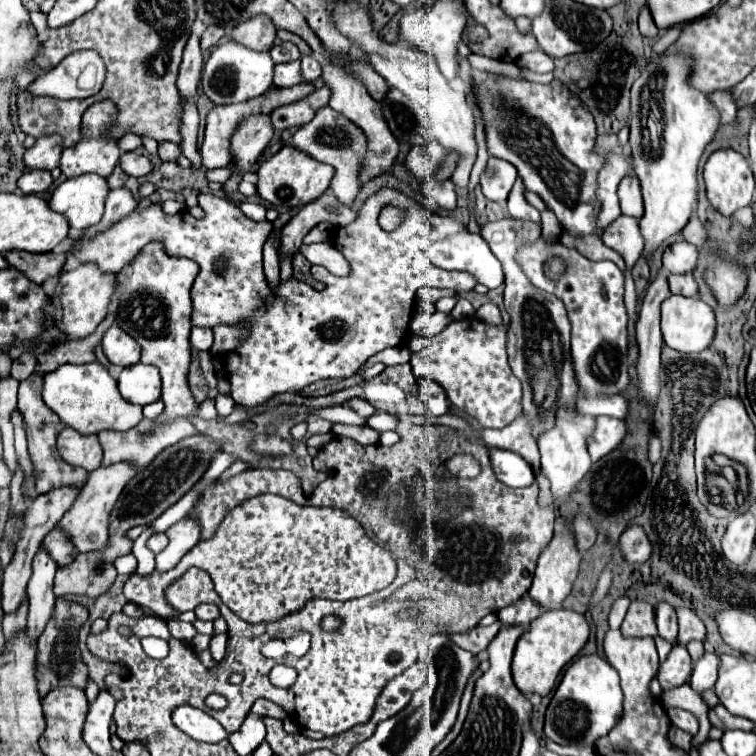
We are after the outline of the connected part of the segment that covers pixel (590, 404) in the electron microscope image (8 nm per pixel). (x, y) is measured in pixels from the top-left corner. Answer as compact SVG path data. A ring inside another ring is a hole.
M615 395L615 397L609 397L609 399L581 397L579 409L583 413L589 413L589 415L609 415L609 417L625 419L629 403L627 403L627 399L623 395Z

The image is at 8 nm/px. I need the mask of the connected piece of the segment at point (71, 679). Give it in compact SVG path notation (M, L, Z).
M57 597L53 615L45 627L45 631L39 637L39 655L37 655L37 679L39 679L39 693L41 697L47 693L47 689L57 687L57 685L81 685L85 687L87 683L87 665L81 659L81 651L77 647L79 639L79 629L87 621L89 611L83 605L77 605L73 601Z

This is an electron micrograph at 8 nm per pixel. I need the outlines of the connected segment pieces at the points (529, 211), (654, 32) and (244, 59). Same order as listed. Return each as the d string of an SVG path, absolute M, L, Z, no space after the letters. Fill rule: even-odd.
M517 177L515 185L513 185L511 193L509 193L509 199L507 199L509 215L515 217L515 219L527 219L527 221L537 221L539 223L541 221L541 215L539 215L539 211L533 205L529 205L525 201L525 191L527 189L525 189L521 177Z
M647 7L639 13L639 31L641 31L641 35L647 37L647 39L655 39L655 37L659 35L659 29L655 27L655 23L653 23L651 13L649 13Z
M227 41L215 47L203 65L201 89L215 105L241 103L241 101L259 97L261 93L267 93L271 87L273 87L273 61L269 53L257 53L257 51L245 49L235 41Z

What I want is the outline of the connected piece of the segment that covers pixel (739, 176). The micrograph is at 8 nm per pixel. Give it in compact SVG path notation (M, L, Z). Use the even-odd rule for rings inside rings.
M719 149L715 151L705 167L703 167L703 179L705 179L705 189L707 189L707 199L709 203L725 217L731 217L737 209L747 207L753 203L755 197L755 181L753 181L753 173L749 169L747 159L733 151L733 149Z

